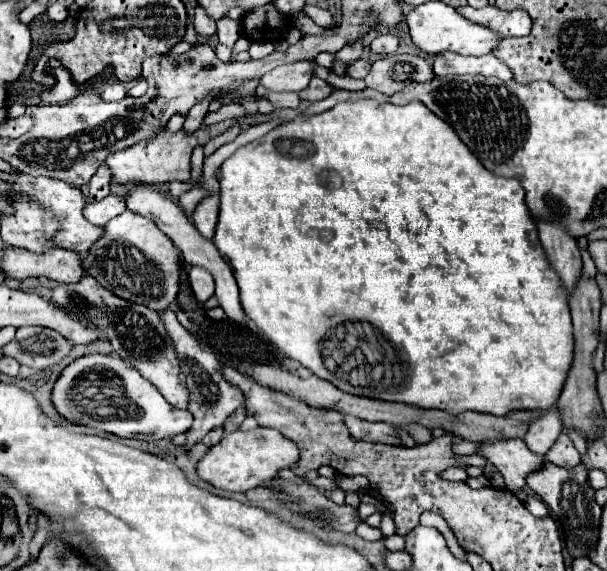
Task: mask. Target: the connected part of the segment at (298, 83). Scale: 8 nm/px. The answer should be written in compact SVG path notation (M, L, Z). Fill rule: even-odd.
M303 60L293 64L283 64L259 78L259 84L271 92L301 92L309 86L315 74L315 60Z

